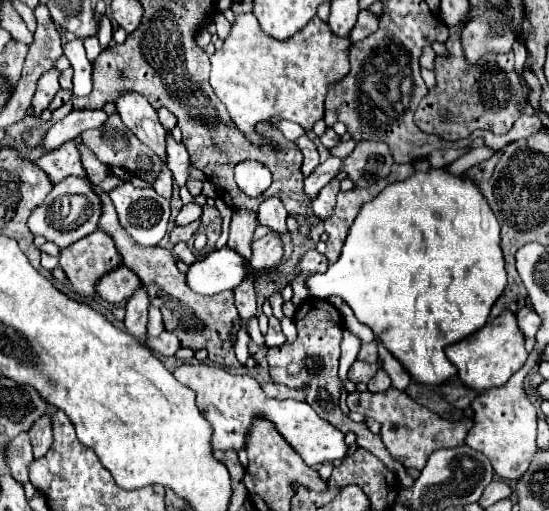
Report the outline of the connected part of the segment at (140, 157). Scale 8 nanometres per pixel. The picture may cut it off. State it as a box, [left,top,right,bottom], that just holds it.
[83,114,163,182]

